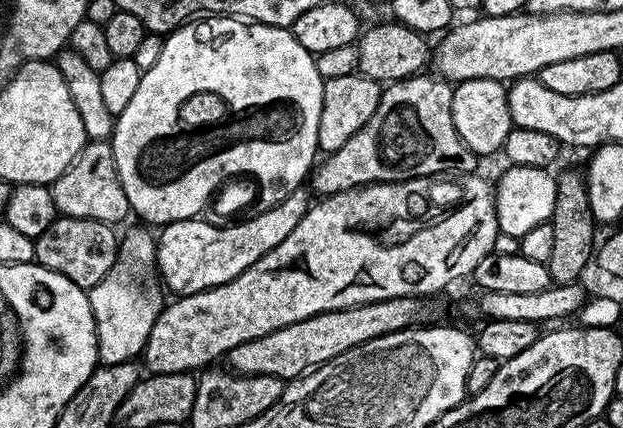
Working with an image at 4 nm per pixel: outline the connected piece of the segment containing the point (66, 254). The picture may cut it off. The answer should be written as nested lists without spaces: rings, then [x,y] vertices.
[[[59,217],[39,238],[33,240],[33,244],[33,258],[40,267],[51,269],[67,277],[67,281],[88,289],[99,285],[99,281],[107,277],[111,265],[115,265],[119,235],[110,224],[103,221],[91,221],[83,217]]]

